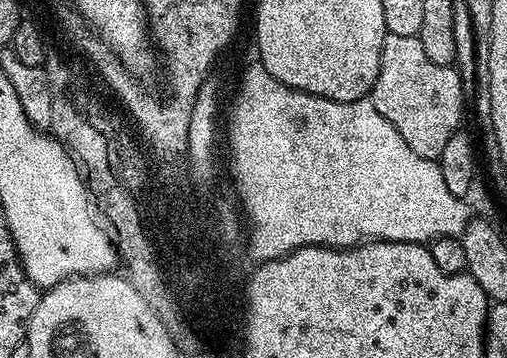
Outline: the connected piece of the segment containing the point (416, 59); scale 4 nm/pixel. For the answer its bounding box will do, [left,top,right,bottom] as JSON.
[370,36,464,161]

